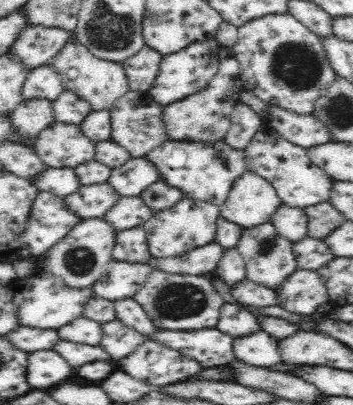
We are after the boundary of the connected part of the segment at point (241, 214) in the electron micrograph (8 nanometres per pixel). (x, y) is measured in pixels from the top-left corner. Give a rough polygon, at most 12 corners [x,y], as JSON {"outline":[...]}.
{"outline":[[246,172],[220,217],[242,228],[269,223],[282,205],[261,175]]}

